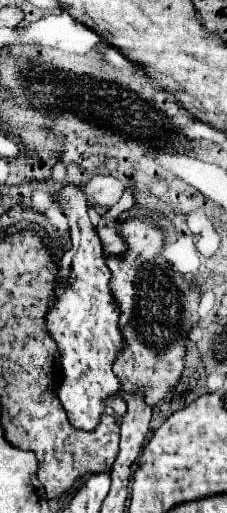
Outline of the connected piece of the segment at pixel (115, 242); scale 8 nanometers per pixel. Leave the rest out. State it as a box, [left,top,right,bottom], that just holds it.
[96,191,134,255]

